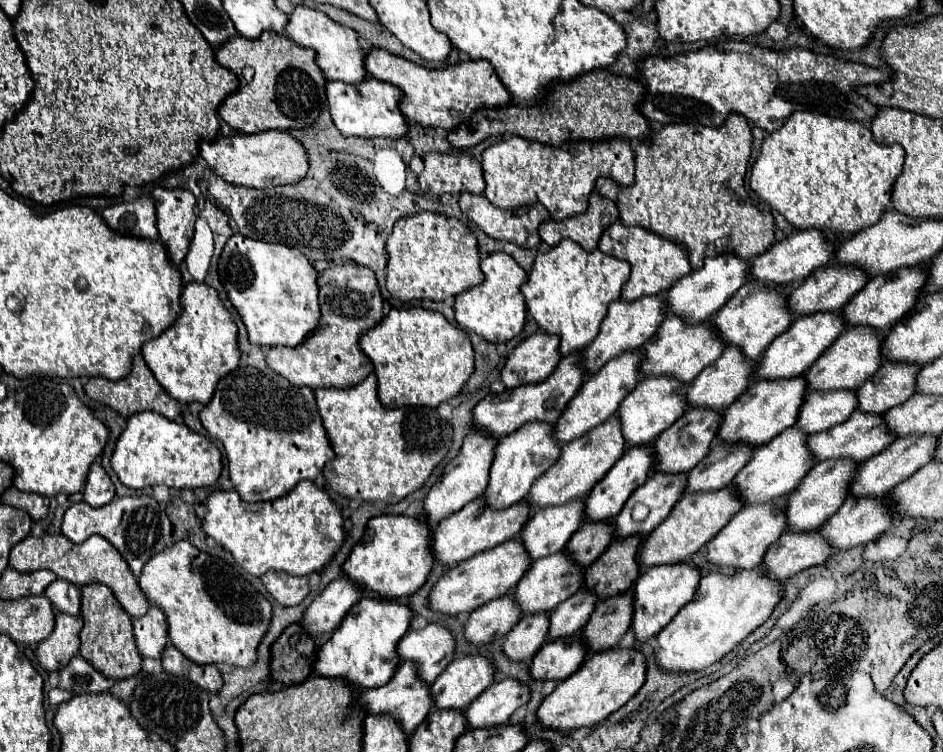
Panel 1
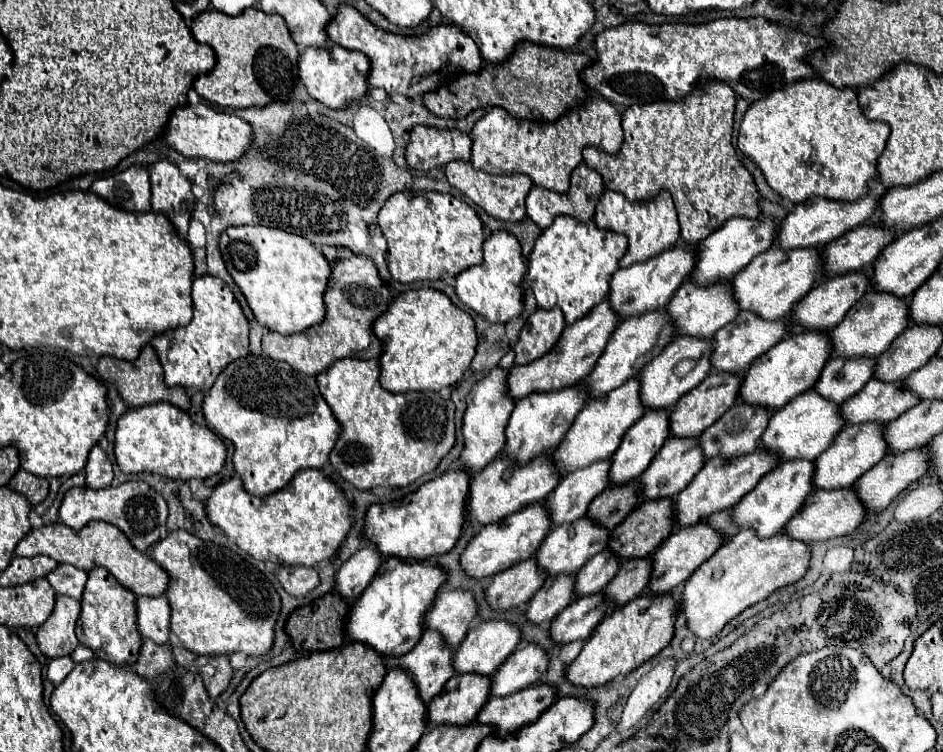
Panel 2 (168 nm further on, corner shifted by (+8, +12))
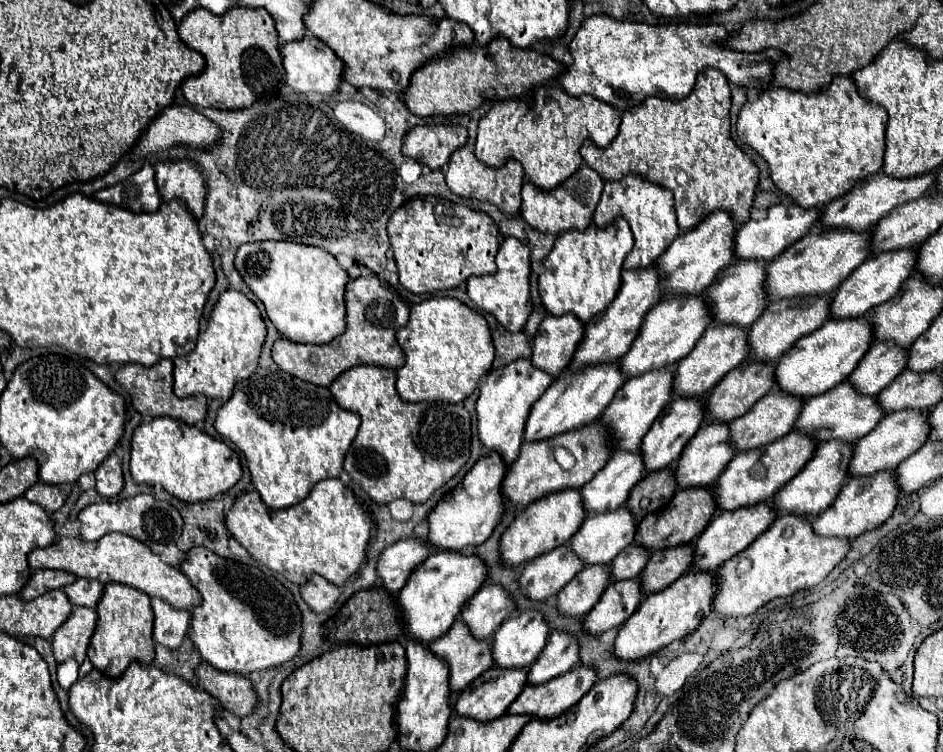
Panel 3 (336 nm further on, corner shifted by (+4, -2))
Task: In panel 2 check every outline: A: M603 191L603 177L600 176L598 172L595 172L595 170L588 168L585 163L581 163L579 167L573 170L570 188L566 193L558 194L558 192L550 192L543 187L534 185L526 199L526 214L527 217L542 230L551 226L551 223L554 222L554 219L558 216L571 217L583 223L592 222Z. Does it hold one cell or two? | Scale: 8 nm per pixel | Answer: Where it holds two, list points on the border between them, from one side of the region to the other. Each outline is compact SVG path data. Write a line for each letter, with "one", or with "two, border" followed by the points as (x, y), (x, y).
A: one

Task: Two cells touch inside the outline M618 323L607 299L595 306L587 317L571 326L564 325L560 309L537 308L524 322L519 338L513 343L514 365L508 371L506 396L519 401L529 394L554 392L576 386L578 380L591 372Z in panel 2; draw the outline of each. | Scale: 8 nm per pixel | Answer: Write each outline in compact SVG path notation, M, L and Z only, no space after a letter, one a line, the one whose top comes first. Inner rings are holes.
M607 299L603 300L587 314L587 317L576 321L574 325L566 326L558 342L547 354L530 364L513 365L507 375L506 396L511 400L519 401L527 398L529 394L554 392L576 386L578 380L585 378L591 372L618 323Z
M537 308L524 324L513 343L514 365L530 364L547 354L566 328L563 313L558 308Z

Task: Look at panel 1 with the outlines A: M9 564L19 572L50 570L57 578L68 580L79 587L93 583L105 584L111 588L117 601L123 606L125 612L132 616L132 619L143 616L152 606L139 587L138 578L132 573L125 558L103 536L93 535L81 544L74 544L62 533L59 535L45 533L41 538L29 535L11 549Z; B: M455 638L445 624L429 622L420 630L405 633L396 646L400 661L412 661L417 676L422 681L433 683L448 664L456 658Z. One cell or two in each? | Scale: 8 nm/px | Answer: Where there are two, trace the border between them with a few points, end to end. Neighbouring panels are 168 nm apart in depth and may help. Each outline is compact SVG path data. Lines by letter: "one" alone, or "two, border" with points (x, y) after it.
A: one
B: one

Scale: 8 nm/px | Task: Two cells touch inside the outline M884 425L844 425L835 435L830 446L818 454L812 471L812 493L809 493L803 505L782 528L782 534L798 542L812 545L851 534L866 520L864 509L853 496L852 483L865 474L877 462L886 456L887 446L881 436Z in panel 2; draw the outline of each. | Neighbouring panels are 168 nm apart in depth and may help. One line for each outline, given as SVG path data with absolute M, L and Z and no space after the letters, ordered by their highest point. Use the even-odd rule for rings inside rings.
M844 425L830 446L818 454L812 471L812 489L816 492L836 492L852 487L860 475L865 474L886 456L887 446L881 436L884 425Z
M852 487L836 492L809 493L803 505L795 511L795 514L787 521L782 528L782 534L798 542L812 545L816 542L824 542L829 539L836 539L851 534L866 520L864 509L860 502L853 496Z

